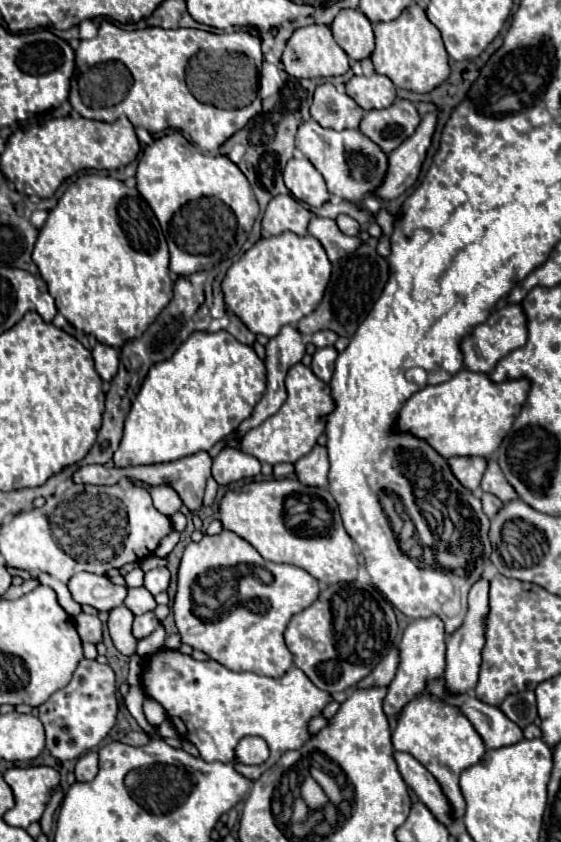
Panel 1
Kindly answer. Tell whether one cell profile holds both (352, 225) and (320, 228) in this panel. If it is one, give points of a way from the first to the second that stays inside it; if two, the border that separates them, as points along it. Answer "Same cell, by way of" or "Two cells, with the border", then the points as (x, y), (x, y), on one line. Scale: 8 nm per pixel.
Two cells, with the border (335, 220), (338, 229), (340, 229), (340, 231), (342, 231), (343, 234), (349, 236), (358, 236)

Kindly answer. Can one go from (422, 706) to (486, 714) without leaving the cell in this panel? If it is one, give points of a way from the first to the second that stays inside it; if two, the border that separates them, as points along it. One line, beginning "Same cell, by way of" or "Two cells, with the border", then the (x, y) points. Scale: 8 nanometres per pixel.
Two cells, with the border (428, 693), (434, 699), (445, 700), (447, 704), (458, 708), (480, 734), (487, 749)

